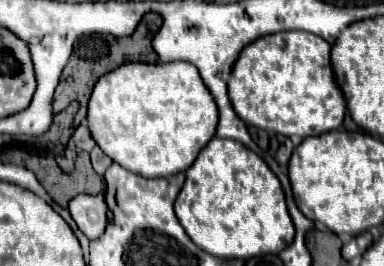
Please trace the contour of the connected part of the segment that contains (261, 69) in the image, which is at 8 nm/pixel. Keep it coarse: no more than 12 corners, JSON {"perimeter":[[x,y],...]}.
{"perimeter":[[278,32],[228,78],[250,126],[306,138],[346,100],[324,38]]}

